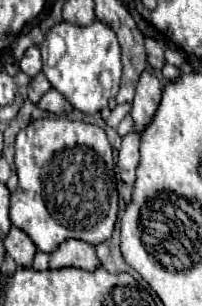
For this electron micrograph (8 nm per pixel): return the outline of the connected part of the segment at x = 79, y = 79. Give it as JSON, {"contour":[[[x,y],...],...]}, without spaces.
{"contour":[[[63,21],[46,34],[46,40],[48,60],[47,45],[41,45],[43,73],[51,87],[57,89],[69,105],[81,113],[93,115],[107,107],[109,99],[117,95],[121,83],[121,49],[117,35],[101,21],[93,21],[89,27],[75,27]]]}

